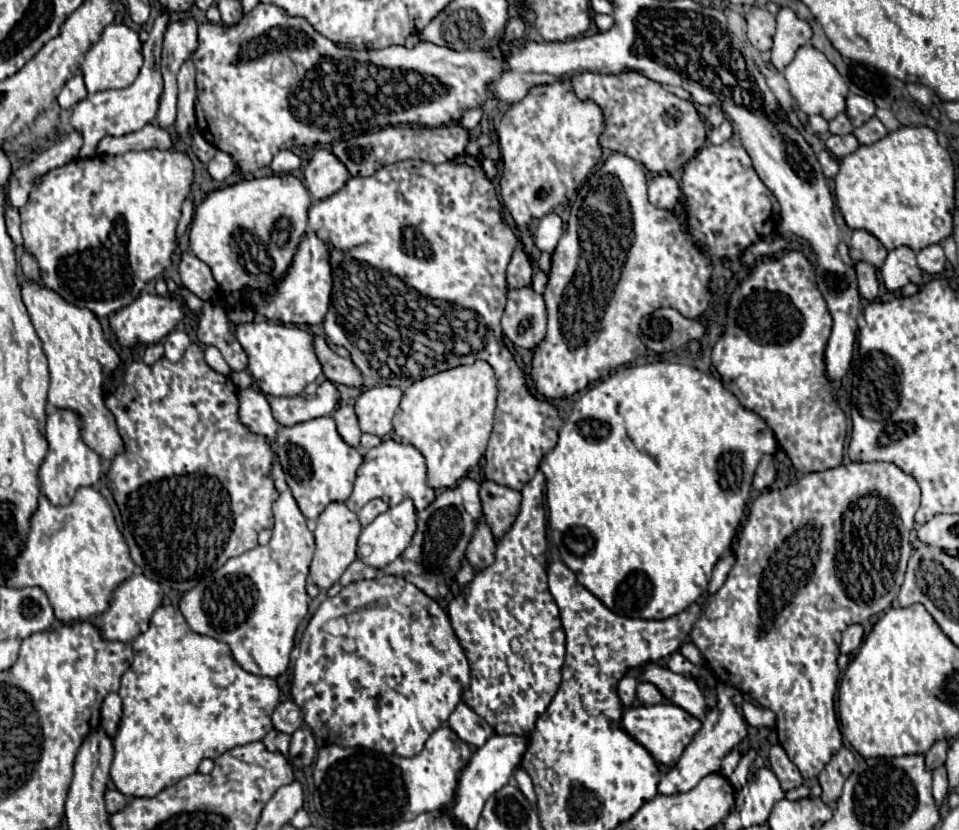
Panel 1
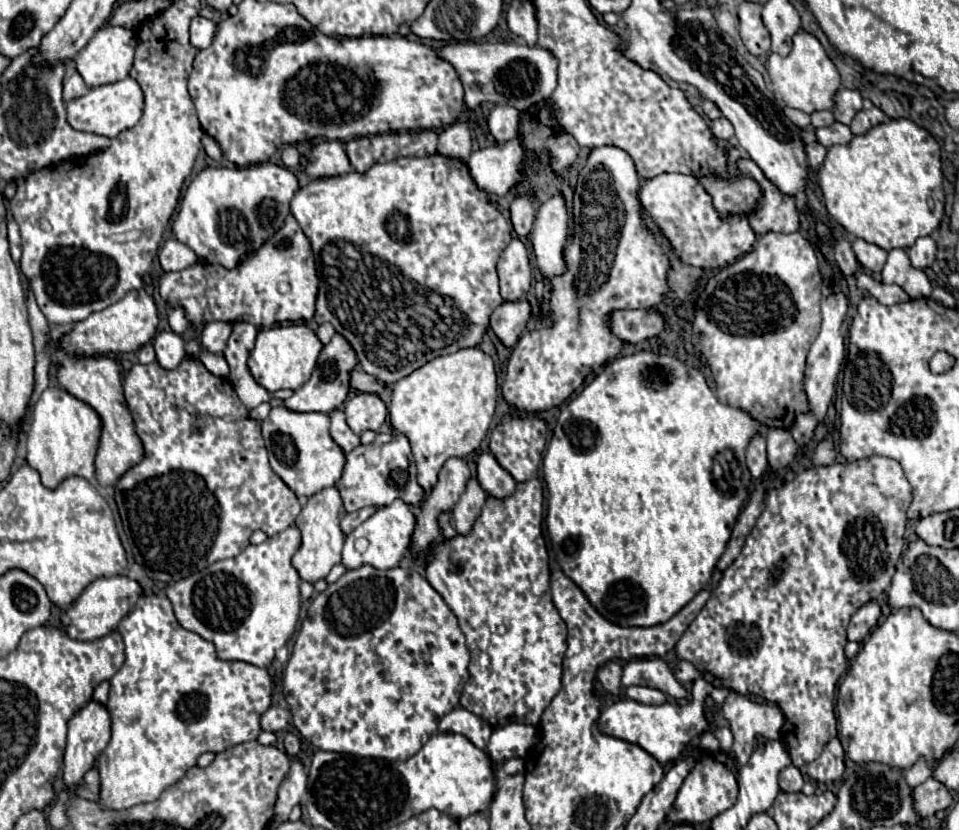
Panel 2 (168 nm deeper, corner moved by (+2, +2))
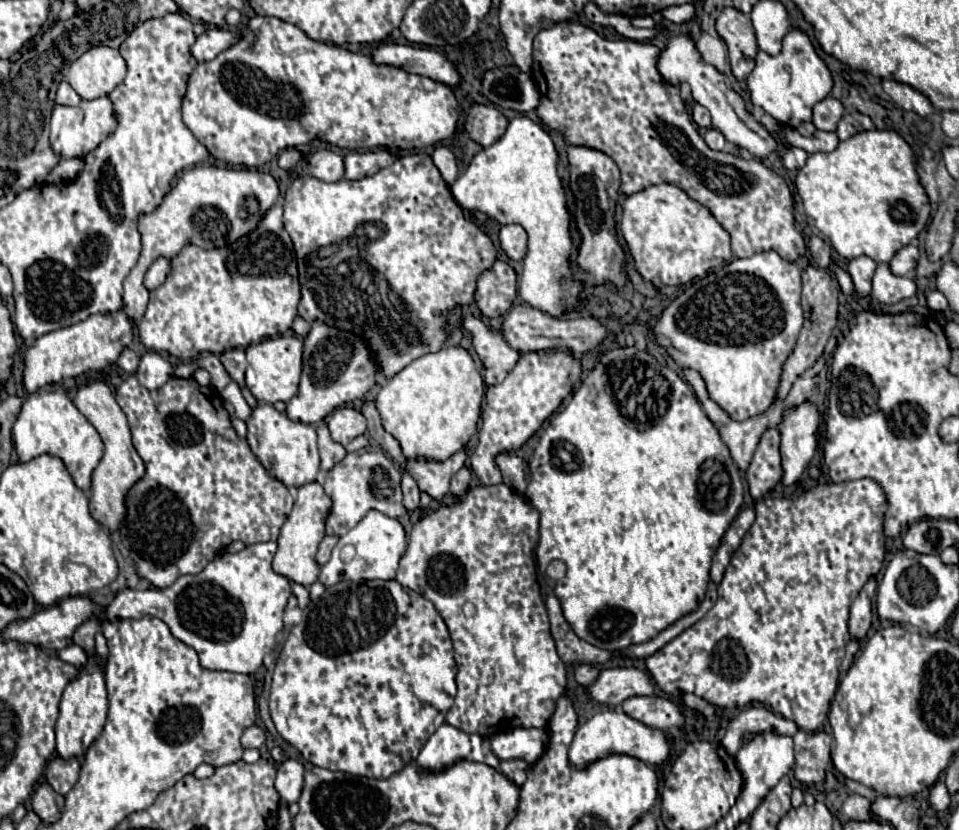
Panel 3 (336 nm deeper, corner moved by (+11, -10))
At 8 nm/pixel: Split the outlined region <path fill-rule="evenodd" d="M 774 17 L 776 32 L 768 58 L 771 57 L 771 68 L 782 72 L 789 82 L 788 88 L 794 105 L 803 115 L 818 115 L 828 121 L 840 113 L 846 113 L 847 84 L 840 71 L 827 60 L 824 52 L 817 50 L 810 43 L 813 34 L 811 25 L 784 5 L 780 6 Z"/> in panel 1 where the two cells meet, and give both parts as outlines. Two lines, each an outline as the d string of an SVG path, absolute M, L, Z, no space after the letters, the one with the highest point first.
M784 5L780 6L774 17L776 32L768 58L771 57L771 68L783 72L787 64L795 58L799 47L810 43L813 32L811 25Z
M811 43L799 47L793 61L787 64L782 72L789 82L789 92L794 105L803 115L818 115L830 121L840 113L846 113L848 87L840 71L827 60L823 51L817 50Z

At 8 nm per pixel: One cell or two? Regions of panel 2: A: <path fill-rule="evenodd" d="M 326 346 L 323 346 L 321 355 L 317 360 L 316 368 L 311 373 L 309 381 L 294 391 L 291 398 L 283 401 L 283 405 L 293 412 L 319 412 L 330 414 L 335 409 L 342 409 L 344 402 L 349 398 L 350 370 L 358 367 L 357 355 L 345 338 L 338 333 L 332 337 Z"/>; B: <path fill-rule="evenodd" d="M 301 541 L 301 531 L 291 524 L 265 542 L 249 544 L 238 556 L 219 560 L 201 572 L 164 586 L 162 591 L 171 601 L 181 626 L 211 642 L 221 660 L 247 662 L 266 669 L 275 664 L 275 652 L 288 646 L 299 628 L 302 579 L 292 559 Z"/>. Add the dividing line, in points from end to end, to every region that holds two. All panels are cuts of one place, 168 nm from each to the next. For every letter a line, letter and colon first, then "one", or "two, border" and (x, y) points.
A: one
B: one

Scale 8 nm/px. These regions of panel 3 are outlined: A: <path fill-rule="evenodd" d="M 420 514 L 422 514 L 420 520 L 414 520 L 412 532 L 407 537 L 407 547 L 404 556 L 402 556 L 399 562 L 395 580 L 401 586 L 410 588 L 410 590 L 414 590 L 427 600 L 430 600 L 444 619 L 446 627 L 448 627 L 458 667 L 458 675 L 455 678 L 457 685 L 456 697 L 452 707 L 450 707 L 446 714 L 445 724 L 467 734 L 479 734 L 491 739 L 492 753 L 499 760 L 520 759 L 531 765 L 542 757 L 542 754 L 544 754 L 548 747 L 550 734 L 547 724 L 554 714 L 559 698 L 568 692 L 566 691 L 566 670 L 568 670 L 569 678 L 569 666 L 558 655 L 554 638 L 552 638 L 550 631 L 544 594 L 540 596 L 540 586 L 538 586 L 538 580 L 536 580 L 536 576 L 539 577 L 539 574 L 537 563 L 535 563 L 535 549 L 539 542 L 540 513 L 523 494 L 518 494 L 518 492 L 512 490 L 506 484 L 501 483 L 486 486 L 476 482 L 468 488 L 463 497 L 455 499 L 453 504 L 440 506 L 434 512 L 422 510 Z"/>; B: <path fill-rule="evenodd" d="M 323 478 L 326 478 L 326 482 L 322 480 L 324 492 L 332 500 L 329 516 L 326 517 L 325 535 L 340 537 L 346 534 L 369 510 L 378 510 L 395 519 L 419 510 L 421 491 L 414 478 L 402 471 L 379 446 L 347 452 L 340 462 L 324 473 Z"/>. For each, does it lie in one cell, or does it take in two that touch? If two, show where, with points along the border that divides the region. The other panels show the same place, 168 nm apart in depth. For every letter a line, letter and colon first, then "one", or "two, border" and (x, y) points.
A: two, border (546, 727), (516, 726), (507, 731), (497, 733), (490, 738)
B: two, border (402, 471), (400, 473), (401, 504), (407, 512)

